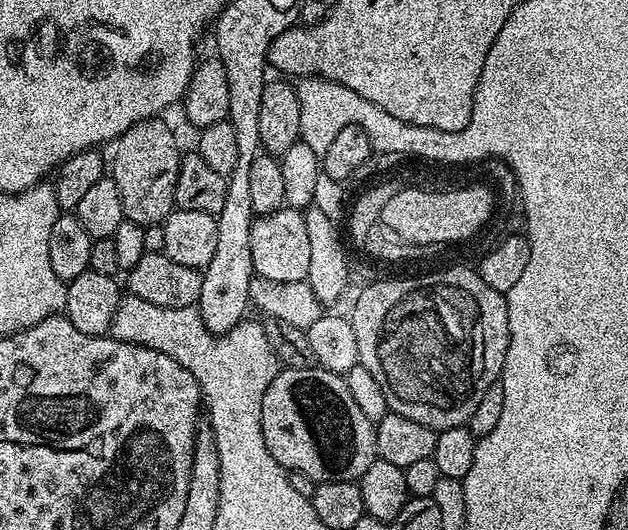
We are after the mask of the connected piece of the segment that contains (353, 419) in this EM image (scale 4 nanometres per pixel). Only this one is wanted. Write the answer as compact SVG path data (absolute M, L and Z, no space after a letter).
M319 366L281 367L262 398L262 438L266 442L266 450L274 454L276 461L285 470L306 474L306 478L316 481L317 484L343 480L359 481L360 476L366 474L369 466L378 459L374 421L362 414L350 390L346 390L343 375Z

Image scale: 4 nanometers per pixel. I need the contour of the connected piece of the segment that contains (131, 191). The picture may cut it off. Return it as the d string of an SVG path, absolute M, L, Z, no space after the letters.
M153 118L150 120L143 120L138 122L134 126L130 126L130 130L126 130L122 135L115 140L114 149L116 148L116 153L113 154L112 160L110 156L110 175L113 182L118 186L118 194L122 194L122 210L124 211L124 219L134 222L135 224L140 224L145 228L148 228L151 224L163 225L164 220L169 216L170 213L176 208L176 203L174 202L174 186L178 180L178 170L180 169L180 158L182 155L182 149L176 145L176 136L172 133L172 128L170 125L164 121L164 118Z

